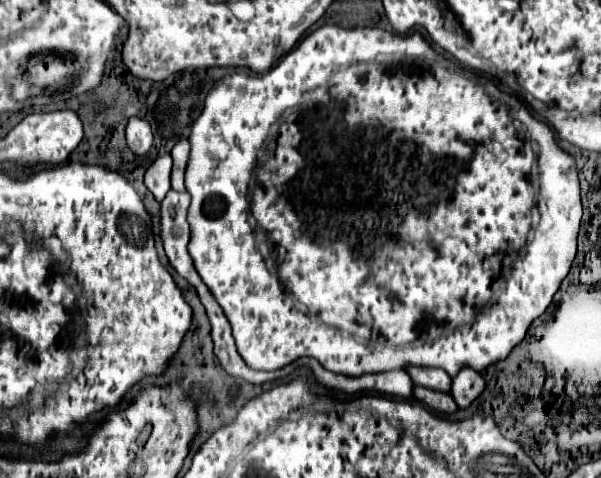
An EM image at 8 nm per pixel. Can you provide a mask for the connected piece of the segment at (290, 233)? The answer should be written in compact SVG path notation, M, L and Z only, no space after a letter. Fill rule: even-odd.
M322 26L322 28L320 28L320 30L316 30L316 32L314 32L314 34L310 34L310 36L308 36L308 38L306 38L306 40L302 40L302 42L300 42L300 44L298 44L298 46L296 46L296 48L294 48L294 50L290 50L290 52L288 52L288 54L286 54L286 56L284 56L284 58L282 58L282 60L280 60L280 62L278 62L278 64L274 64L274 68L270 68L270 72L266 72L266 74L262 74L262 76L250 76L250 74L246 74L246 72L238 72L238 74L230 74L230 76L226 76L226 78L222 78L222 80L218 80L218 82L216 82L216 86L214 86L214 88L212 88L212 90L210 90L210 92L208 92L208 96L206 96L206 100L204 100L204 108L202 108L202 114L200 114L200 116L198 116L198 120L196 120L196 122L194 122L194 126L192 126L192 132L190 132L190 146L192 146L192 150L190 150L190 160L188 160L188 166L186 166L186 190L188 190L188 194L190 194L190 208L188 208L188 224L190 224L190 244L188 244L188 252L190 252L190 256L192 256L192 260L194 260L194 266L196 266L196 270L198 270L198 274L200 274L200 276L202 276L202 280L204 280L204 284L206 284L206 286L208 286L208 288L210 288L210 292L212 292L212 294L214 294L214 298L216 298L216 300L218 300L218 304L220 304L220 306L222 306L222 310L224 310L224 314L226 314L226 318L228 318L228 320L230 320L230 324L232 324L232 334L234 334L234 340L236 340L236 346L238 346L238 352L240 352L240 356L242 356L242 358L244 358L244 362L246 362L246 364L248 364L248 366L250 366L250 368L252 368L252 370L278 370L278 368L282 368L282 366L286 366L286 364L292 364L292 362L294 362L294 360L298 360L298 358L300 358L300 356L308 356L308 358L316 358L316 360L318 360L318 362L320 362L320 364L322 364L322 366L324 366L324 368L326 368L326 370L330 370L330 372L334 372L334 374L342 374L342 376L360 376L360 374L374 374L374 372L388 372L388 370L396 370L396 368L402 368L402 370L404 370L404 368L406 368L406 364L410 364L410 366L428 366L428 368L442 368L442 370L446 370L446 372L448 372L448 374L450 374L450 376L452 376L452 378L454 378L454 376L456 376L456 374L458 374L458 372L460 372L460 370L462 370L462 368L474 368L474 370L476 370L476 372L482 372L482 370L484 370L484 368L488 368L488 366L490 366L490 364L496 364L496 362L500 362L500 360L504 360L504 358L506 358L506 356L508 356L508 354L510 354L510 350L512 350L512 348L514 348L514 346L516 346L516 344L520 344L520 342L522 342L522 340L524 340L524 336L526 336L526 330L528 330L528 326L530 326L530 324L532 324L532 320L536 320L536 318L538 318L538 316L542 316L542 314L544 314L544 312L546 312L546 308L548 308L548 306L550 306L550 302L552 302L552 298L554 298L554 294L556 294L556 292L558 292L558 288L560 288L560 284L562 284L562 280L564 280L564 278L566 278L566 274L568 274L568 270L570 270L570 266L572 266L572 260L574 260L574 256L576 256L576 253L577 253L577 243L578 243L578 242L577 242L577 238L578 238L578 228L580 228L580 220L582 220L582 204L580 204L580 184L578 184L578 170L576 170L576 164L574 164L574 158L572 158L572 156L570 156L570 154L566 154L566 152L564 152L564 150L562 150L562 148L560 148L560 146L558 146L558 144L556 144L556 140L554 140L554 134L552 134L552 130L550 130L550 128L548 128L548 126L546 126L546 124L544 124L544 122L540 122L540 120L536 120L536 118L534 118L534 116L532 116L532 114L530 114L530 112L528 112L528 108L526 108L526 106L524 106L524 104L518 104L518 106L516 106L516 108L514 108L514 96L512 96L512 94L506 94L506 92L500 92L500 90L498 90L498 88L496 88L496 84L494 84L494 82L492 82L492 80L490 80L490 78L488 78L488 76L484 76L484 74L480 74L480 72L472 72L472 74L470 74L470 72L466 72L466 70L460 70L460 68L458 68L458 66L456 66L456 64L454 64L454 62L450 62L450 60L446 60L446 58L444 58L444 56L440 56L440 54L438 54L438 52L432 52L432 54L430 54L430 52L432 52L432 48L430 48L430 44L428 44L428 42L426 42L426 40L424 40L424 36L422 36L422 34L420 34L420 32L418 32L418 31L416 31L416 30L415 30L415 31L413 31L413 32L411 32L411 33L409 33L409 34L406 34L406 35L400 35L400 34L397 34L397 33L393 33L393 32L388 32L388 31L386 31L386 30L382 30L382 28L340 28L340 26ZM392 52L404 52L404 54L408 54L408 56L378 56L378 54L392 54ZM276 120L278 120L278 136L276 136L276 144L272 144L272 142L270 142L270 144L268 144L268 148L266 148L266 136L268 136L268 132L270 132L270 126L272 126L272 124L274 124L274 122L276 122ZM522 124L524 124L524 128L526 128L526 132L528 132L528 134L530 134L530 136L532 136L532 140L534 140L534 142L536 142L536 144L538 144L538 174L540 174L540 198L538 198L538 210L540 210L540 224L538 224L538 228L536 228L536 230L534 230L534 228L532 228L532 226L530 226L530 216L532 216L532 206L534 206L534 188L532 188L532 184L530 184L530 168L532 168L532 162L534 162L534 150L532 150L532 144L530 144L530 136L526 136L526 132L524 132L524 130L522 130ZM462 150L470 150L470 156L462 156ZM255 168L256 168L256 172L254 172L254 178L252 178L252 192L250 192L250 194L252 194L252 198L250 198L250 200L248 200L248 180L250 180L250 176L252 176L252 170L254 170L254 169L255 169ZM250 212L252 212L252 216L254 216L254 218L256 218L256 222L258 222L258 224L260 224L260 226L262 226L262 228L264 228L264 236L266 236L266 242L268 242L268 244L272 244L272 246L274 246L274 250L276 250L276 254L278 254L278 258L280 258L280 264L278 264L278 278L274 278L274 276L270 276L270 272L268 272L268 270L266 270L266 266L264 266L264 260L262 260L262 256L260 256L260 254L258 254L258 250L256 250L256 248L254 248L254 234L252 234L252 228L250 228L250 224L248 224L248 216L250 216ZM282 288L284 288L284 290L286 290L286 292L288 292L288 296L292 296L292 300L294 300L294 304L288 304L288 302L286 302L286 294L284 294L284 290L282 290Z

